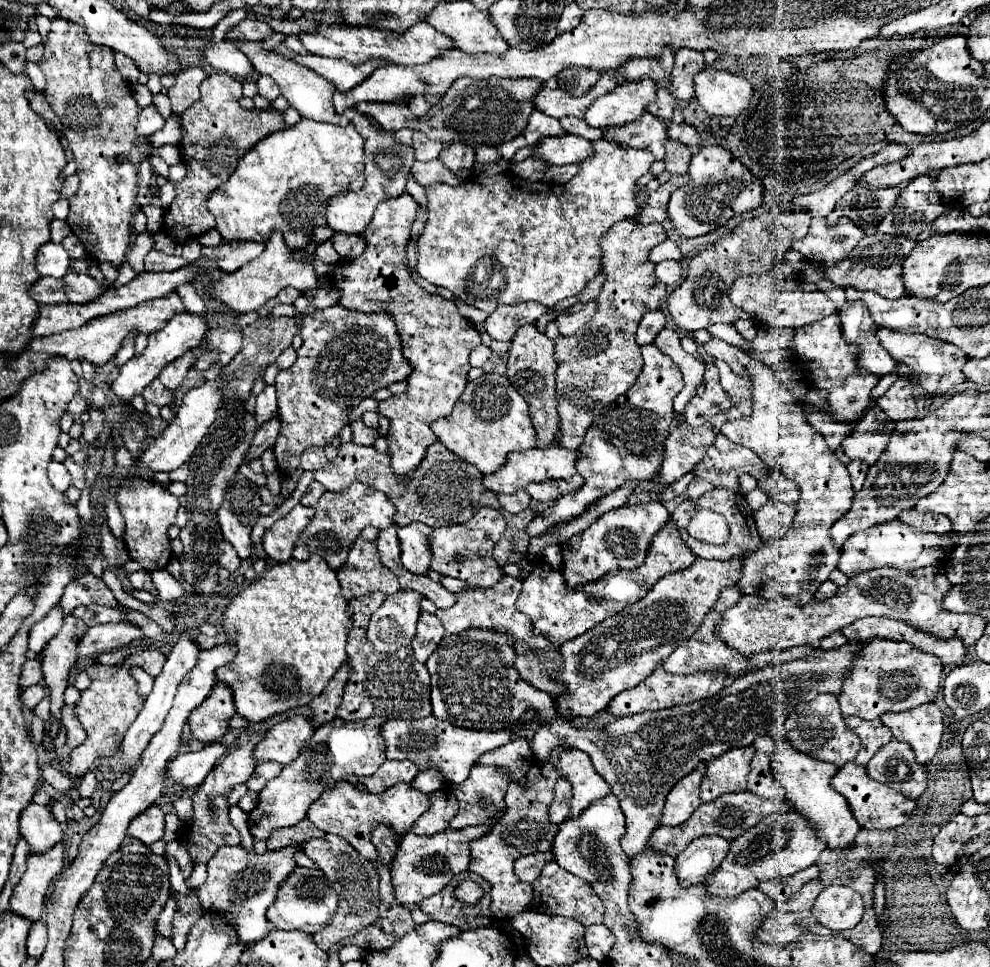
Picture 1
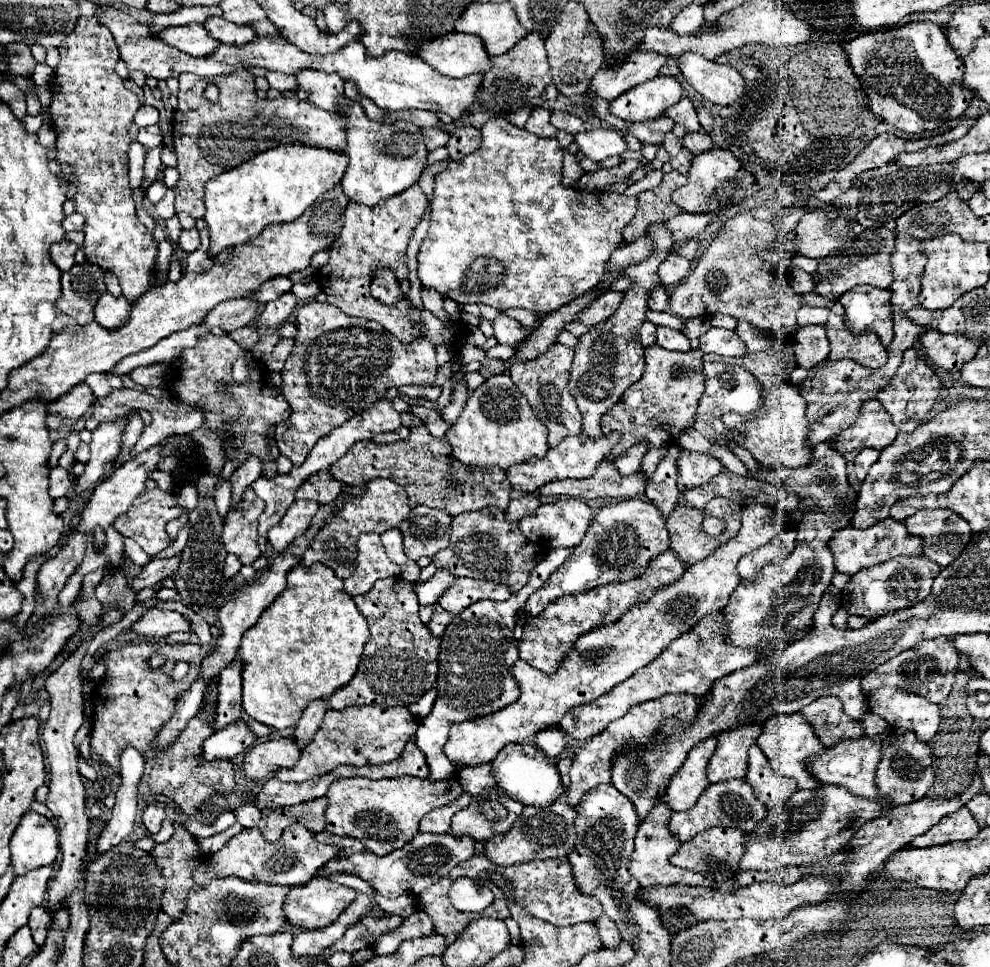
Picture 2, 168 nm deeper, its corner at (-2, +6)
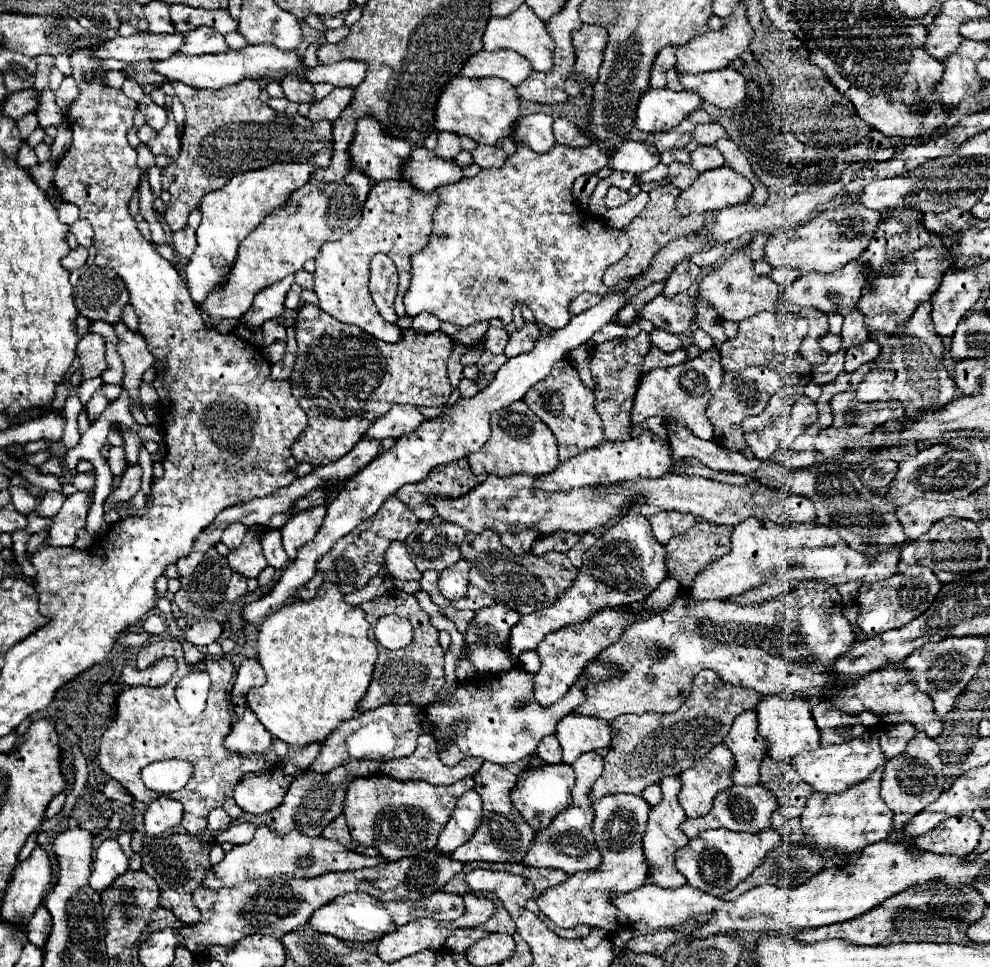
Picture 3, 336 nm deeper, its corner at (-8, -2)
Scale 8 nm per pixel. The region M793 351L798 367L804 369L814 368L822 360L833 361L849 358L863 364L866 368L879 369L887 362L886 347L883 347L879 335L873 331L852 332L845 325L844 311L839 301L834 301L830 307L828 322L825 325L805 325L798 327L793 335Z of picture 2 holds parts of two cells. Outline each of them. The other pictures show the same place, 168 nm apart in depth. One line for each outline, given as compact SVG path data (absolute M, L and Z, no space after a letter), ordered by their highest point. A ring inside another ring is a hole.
M839 301L832 303L824 328L831 347L828 359L837 361L849 358L872 369L879 369L887 362L886 347L883 347L879 335L873 331L852 332L847 328Z
M824 325L798 327L793 339L793 351L798 367L810 369L822 360L828 360L831 347Z

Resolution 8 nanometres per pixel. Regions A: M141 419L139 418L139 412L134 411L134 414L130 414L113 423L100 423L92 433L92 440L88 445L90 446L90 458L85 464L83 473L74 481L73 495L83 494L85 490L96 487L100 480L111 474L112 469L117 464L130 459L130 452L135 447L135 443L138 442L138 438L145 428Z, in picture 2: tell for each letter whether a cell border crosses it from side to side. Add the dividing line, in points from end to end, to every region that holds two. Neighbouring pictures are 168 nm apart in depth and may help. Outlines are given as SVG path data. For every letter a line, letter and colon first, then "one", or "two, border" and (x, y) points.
A: two, border (127, 416), (122, 429), (118, 454), (115, 459), (117, 463)

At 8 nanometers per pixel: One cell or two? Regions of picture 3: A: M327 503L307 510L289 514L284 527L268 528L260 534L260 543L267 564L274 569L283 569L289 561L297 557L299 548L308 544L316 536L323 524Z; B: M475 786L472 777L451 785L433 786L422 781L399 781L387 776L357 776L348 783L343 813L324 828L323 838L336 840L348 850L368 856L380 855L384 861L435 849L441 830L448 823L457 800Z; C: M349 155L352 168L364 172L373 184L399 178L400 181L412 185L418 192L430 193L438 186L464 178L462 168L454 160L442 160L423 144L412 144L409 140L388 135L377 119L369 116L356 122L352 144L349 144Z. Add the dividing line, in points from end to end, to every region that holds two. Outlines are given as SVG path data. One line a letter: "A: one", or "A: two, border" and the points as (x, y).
A: two, border (280, 529), (281, 546), (289, 560)
B: two, border (342, 815), (345, 818), (349, 835), (358, 843), (371, 845), (379, 854)
C: two, border (412, 144), (407, 159), (400, 167), (399, 177)

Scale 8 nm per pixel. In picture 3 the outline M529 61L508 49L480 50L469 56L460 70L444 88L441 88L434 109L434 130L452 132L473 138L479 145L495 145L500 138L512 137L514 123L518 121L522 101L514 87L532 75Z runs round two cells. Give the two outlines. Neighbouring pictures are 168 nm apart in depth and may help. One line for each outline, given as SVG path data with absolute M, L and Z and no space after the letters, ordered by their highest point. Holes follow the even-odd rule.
M482 49L469 56L460 70L460 75L470 79L497 77L515 87L528 79L532 72L534 71L529 61L513 50L488 51Z
M457 75L441 88L434 109L434 130L452 132L473 138L479 145L495 145L500 138L512 137L514 123L518 121L522 101L515 93L513 84L497 77L481 79Z

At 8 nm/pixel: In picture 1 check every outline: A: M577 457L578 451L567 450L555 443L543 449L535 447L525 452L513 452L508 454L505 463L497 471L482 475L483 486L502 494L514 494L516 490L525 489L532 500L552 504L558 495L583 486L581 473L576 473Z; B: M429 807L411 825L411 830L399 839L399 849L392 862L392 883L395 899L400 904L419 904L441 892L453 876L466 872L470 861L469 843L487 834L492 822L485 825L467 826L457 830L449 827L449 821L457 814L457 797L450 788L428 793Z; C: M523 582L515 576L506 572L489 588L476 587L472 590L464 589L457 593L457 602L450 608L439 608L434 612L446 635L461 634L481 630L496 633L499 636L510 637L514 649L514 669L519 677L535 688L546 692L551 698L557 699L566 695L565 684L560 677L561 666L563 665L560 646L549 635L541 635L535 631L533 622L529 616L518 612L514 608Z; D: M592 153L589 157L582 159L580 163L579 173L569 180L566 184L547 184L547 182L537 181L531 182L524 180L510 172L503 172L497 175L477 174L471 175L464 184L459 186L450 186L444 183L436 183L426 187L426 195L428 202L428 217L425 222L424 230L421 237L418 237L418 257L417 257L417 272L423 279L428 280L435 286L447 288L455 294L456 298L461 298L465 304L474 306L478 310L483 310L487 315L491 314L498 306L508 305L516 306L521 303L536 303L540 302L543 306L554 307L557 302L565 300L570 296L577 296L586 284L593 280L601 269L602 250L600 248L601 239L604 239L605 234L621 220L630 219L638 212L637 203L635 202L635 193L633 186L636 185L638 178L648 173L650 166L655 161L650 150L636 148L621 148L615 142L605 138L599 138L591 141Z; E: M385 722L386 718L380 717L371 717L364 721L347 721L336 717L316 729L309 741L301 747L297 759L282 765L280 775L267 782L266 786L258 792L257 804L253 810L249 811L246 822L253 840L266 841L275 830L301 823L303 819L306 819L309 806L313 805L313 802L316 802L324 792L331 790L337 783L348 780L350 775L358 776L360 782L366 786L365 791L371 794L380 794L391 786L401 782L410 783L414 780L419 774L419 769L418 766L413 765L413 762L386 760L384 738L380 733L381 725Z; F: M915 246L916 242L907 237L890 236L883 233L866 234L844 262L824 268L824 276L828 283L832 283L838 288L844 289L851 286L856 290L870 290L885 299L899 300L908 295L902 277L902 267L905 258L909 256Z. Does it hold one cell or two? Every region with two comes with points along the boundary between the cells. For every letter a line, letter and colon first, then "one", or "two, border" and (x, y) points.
A: two, border (575, 473), (568, 477), (531, 481), (523, 488)
B: two, border (449, 827), (428, 835), (409, 831)
C: one
D: one
E: two, border (385, 759), (371, 775), (363, 776), (360, 779)
F: one

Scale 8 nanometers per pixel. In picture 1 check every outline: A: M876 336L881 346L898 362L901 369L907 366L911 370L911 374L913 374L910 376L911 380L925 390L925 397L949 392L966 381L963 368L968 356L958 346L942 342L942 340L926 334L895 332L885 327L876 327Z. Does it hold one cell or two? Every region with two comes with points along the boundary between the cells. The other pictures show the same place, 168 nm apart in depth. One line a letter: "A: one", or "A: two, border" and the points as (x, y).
A: one

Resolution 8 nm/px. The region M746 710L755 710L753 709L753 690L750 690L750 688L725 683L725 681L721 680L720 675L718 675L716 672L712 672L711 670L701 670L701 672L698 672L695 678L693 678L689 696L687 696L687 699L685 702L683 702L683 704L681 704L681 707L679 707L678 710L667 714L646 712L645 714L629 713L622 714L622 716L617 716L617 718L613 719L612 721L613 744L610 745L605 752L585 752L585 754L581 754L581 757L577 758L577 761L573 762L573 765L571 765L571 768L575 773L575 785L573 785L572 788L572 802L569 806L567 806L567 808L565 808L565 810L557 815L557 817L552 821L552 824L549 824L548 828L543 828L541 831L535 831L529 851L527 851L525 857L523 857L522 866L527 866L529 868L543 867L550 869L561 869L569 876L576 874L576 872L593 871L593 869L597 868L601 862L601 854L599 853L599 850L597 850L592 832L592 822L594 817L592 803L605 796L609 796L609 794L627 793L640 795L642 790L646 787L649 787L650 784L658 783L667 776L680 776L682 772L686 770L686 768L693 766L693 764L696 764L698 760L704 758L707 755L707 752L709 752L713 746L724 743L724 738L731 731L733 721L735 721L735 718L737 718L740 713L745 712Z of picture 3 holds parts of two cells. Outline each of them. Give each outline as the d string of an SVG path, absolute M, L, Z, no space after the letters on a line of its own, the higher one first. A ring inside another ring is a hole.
M701 670L692 680L689 696L678 710L667 714L622 714L612 721L613 744L603 752L603 772L594 781L589 801L627 793L640 795L650 784L667 776L680 776L704 758L716 744L724 743L735 718L753 709L753 690L725 683L711 670Z
M591 751L581 754L571 765L575 773L575 785L572 788L572 802L549 824L548 828L535 831L529 851L523 857L522 866L529 868L561 869L572 876L576 872L593 871L601 862L592 832L593 807L588 795L594 781L603 772L603 752Z

